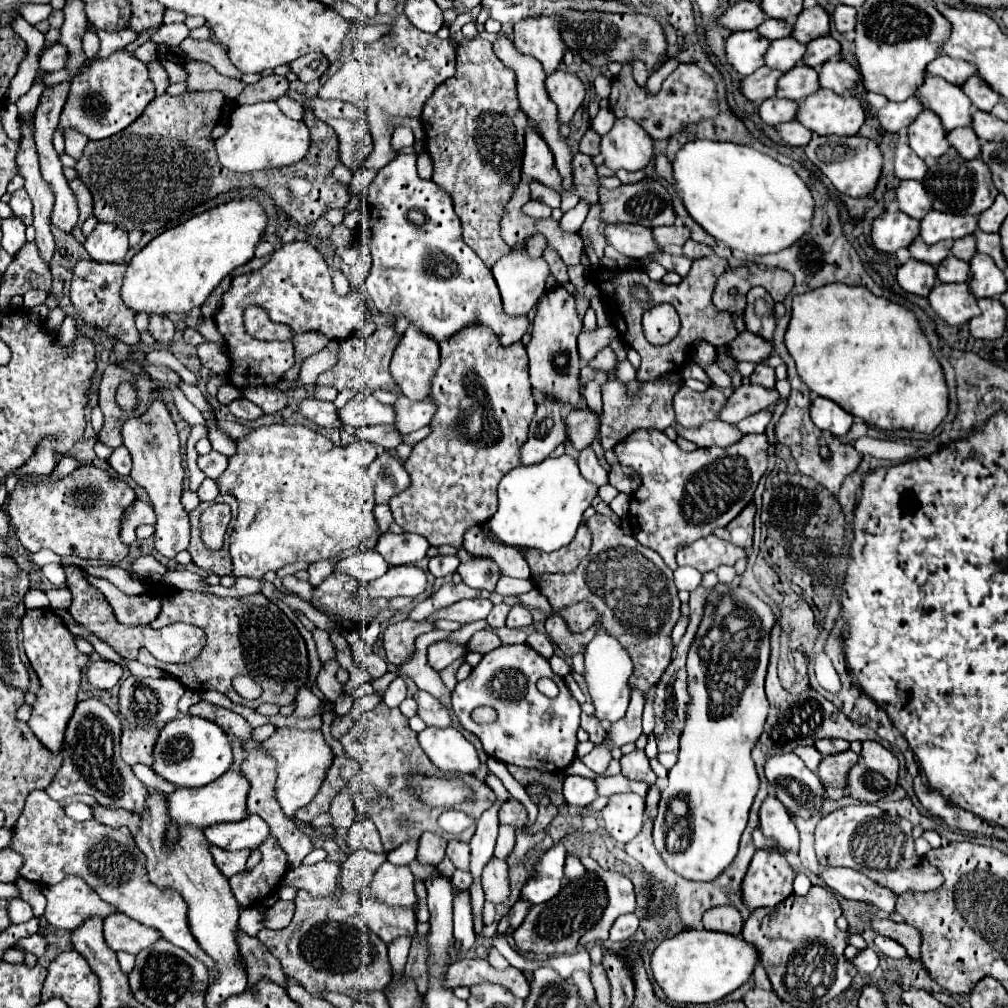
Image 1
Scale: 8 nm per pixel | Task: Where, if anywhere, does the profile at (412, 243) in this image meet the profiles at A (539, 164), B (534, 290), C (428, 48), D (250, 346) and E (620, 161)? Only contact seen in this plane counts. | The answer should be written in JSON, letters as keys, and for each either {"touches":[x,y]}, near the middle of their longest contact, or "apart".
{"A":"apart","B":{"touches":[501,299]},"C":{"touches":[388,163]},"D":{"touches":[368,298]},"E":"apart"}

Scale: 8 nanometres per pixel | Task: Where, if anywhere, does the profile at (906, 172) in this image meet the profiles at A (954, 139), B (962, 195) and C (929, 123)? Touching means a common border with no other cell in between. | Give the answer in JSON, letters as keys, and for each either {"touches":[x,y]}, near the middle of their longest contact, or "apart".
{"A":"apart","B":{"touches":[925,173]},"C":{"touches":[912,149]}}

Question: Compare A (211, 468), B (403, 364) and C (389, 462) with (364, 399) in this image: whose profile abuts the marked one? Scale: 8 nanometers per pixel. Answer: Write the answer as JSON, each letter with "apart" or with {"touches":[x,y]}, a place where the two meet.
{"A":"apart","B":"apart","C":"apart"}

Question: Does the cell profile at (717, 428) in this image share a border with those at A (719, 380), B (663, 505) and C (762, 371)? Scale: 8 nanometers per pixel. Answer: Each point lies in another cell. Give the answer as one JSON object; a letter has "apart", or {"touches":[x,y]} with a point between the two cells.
{"A":"apart","B":{"touches":[721,446]},"C":"apart"}

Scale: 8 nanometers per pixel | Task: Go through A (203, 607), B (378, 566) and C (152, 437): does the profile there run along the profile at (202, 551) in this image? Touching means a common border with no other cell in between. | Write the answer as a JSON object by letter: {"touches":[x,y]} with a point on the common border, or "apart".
{"A":"apart","B":"apart","C":{"touches":[189,530]}}

